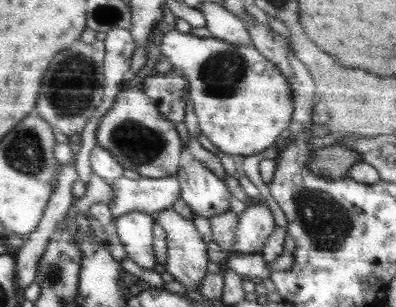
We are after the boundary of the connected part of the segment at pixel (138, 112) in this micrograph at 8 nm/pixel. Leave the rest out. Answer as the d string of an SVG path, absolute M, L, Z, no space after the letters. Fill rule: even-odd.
M132 75L122 81L123 89L112 109L100 119L97 145L112 152L123 169L132 169L149 178L170 177L179 170L180 153L186 146L175 129L176 125L157 111L155 103L141 91L141 85L142 79L133 79ZM125 80L129 80L127 86Z

